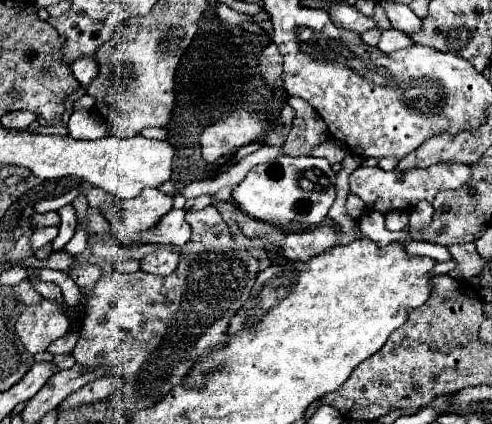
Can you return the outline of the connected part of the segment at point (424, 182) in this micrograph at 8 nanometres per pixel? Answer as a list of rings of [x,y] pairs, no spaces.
[[[434,164],[422,170],[410,170],[410,172],[384,172],[378,166],[360,166],[350,174],[350,194],[356,194],[362,198],[362,202],[376,212],[388,214],[390,210],[404,210],[410,212],[418,202],[426,200],[428,204],[434,202],[434,196],[442,190],[454,190],[462,188],[470,180],[470,168],[466,164]]]

